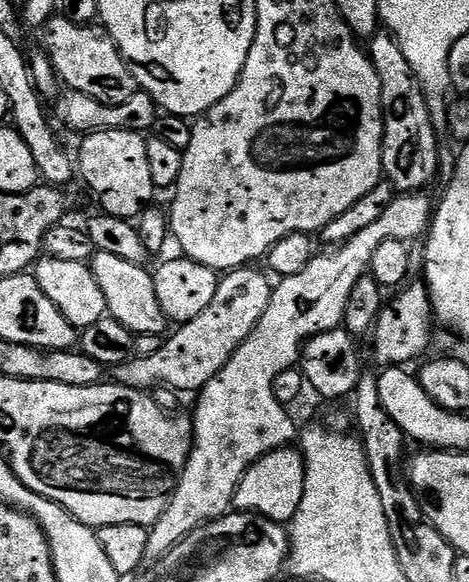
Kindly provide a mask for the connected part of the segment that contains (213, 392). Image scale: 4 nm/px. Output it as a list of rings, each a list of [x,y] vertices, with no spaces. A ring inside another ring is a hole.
[[[398,194],[391,204],[372,222],[372,226],[356,234],[348,243],[335,247],[333,250],[319,251],[300,270],[300,274],[283,276],[273,285],[270,293],[270,305],[264,310],[264,318],[256,322],[252,334],[228,358],[228,362],[197,393],[198,405],[192,411],[192,439],[190,441],[190,457],[184,466],[184,474],[172,494],[170,504],[160,514],[160,518],[150,528],[148,534],[148,550],[146,559],[157,562],[165,558],[173,548],[188,534],[192,534],[198,528],[203,528],[211,520],[218,520],[221,516],[231,511],[234,503],[234,495],[239,482],[244,474],[254,466],[261,456],[267,456],[278,448],[285,448],[295,443],[300,428],[294,425],[294,420],[289,416],[287,405],[282,404],[274,393],[274,380],[280,374],[284,374],[289,368],[295,367],[300,360],[300,349],[307,340],[318,336],[322,332],[335,331],[346,319],[346,307],[348,298],[360,282],[362,276],[367,275],[368,266],[372,262],[372,254],[376,254],[385,240],[405,240],[414,242],[414,239],[425,237],[432,223],[432,200],[426,194]]]

